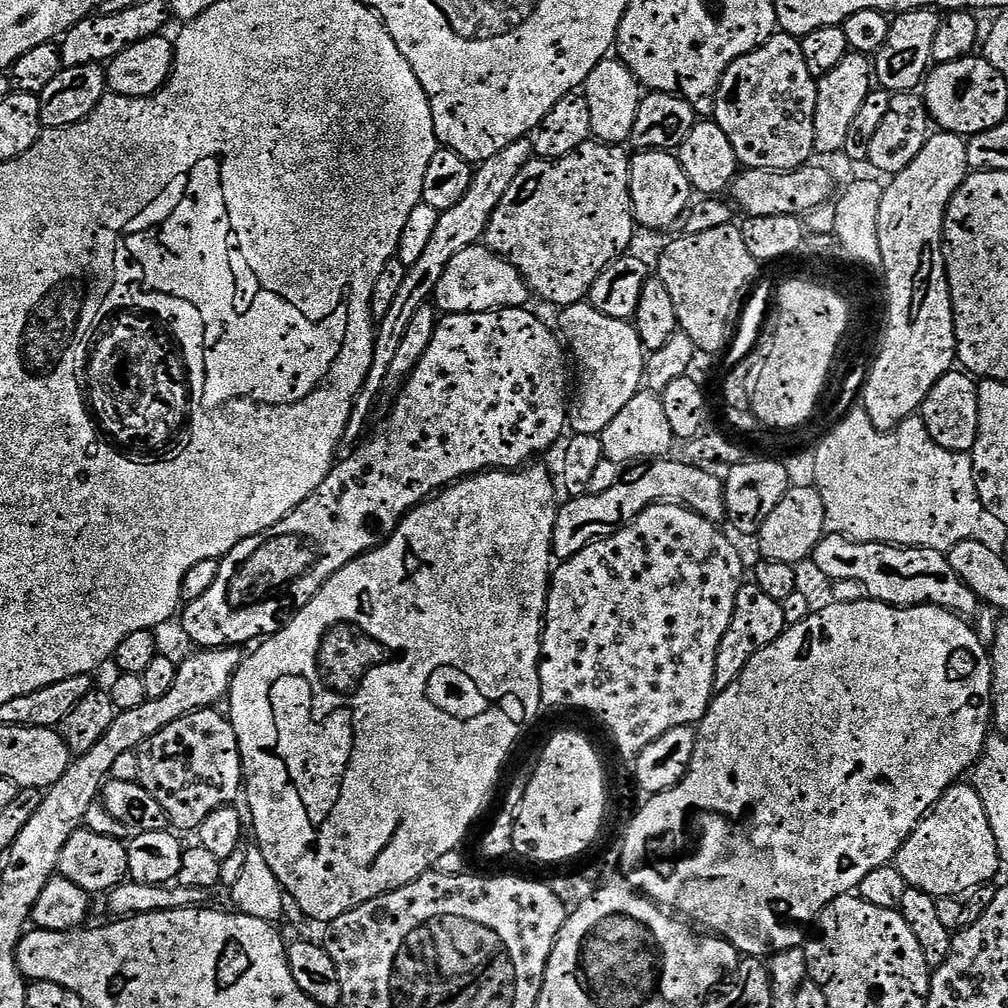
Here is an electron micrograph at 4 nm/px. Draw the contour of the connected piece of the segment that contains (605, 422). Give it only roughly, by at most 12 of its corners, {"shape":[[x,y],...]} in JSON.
{"shape":[[591,303],[558,332],[575,389],[570,428],[599,437],[646,380],[631,323]]}

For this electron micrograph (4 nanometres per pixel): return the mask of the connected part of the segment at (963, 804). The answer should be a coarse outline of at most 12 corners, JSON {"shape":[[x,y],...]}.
{"shape":[[957,782],[908,833],[909,888],[960,898],[1002,864],[982,800]]}

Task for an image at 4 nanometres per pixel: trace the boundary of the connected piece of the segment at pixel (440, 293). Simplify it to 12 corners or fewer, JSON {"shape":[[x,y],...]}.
{"shape":[[472,246],[441,274],[434,304],[449,316],[525,307],[512,264]]}

